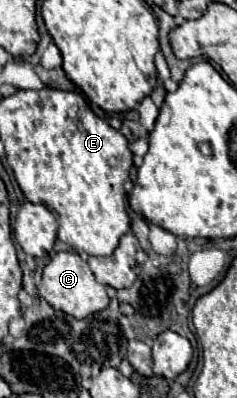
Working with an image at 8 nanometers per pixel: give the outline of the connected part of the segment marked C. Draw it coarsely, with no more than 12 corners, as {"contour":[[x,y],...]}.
{"contour":[[57,252],[39,296],[83,320],[109,296],[77,252]]}

